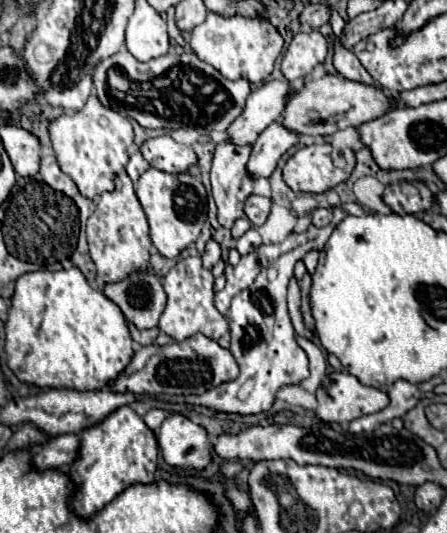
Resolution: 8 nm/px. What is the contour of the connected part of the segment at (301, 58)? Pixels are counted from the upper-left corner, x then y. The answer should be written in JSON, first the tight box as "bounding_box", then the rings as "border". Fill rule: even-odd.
{"bounding_box":[281,32,327,82],"border":[[[321,32],[295,34],[281,60],[283,76],[291,82],[307,78],[313,72],[313,68],[325,60],[327,48],[327,40]]]}

